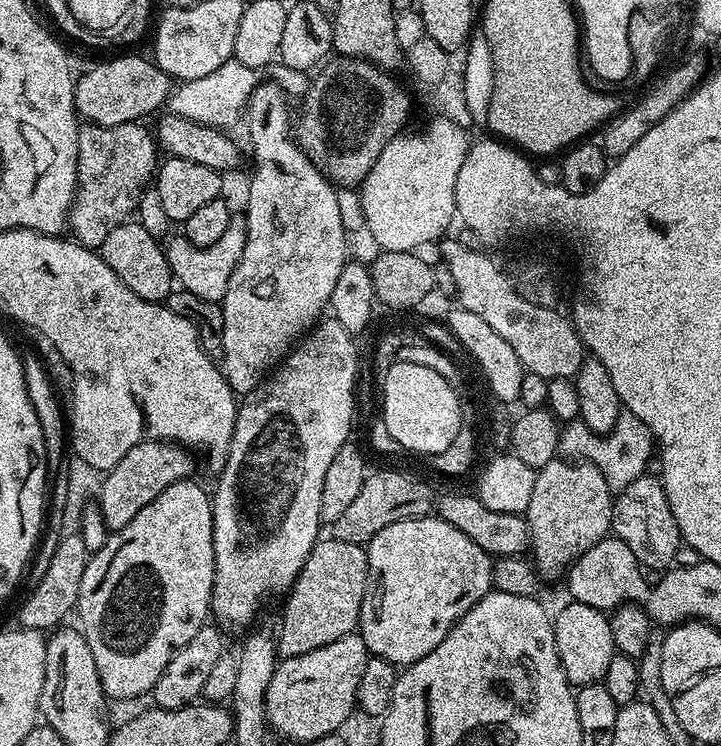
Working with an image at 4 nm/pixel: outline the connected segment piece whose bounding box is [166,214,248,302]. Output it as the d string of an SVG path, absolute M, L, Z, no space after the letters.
M236 214L233 215L230 226L226 226L226 234L222 234L222 238L214 242L214 246L199 248L190 243L183 234L176 234L176 237L173 235L167 241L169 244L166 244L166 251L175 283L185 292L198 294L198 298L223 301L226 290L230 286L230 278L242 259L242 250L246 250L247 233L247 219L243 215Z

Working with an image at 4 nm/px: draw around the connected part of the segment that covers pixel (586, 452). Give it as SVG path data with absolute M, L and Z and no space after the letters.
M627 410L621 411L614 430L610 430L604 436L592 432L577 418L565 423L560 429L559 455L573 462L592 464L598 470L602 470L606 486L612 489L613 493L619 494L635 479L647 473L648 460L654 455L652 431Z

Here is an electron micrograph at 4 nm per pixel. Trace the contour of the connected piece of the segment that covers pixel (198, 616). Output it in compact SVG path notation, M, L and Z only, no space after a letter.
M189 478L187 480L179 480L174 482L174 486L166 486L166 490L162 490L162 494L158 494L158 498L154 498L154 502L150 502L142 510L138 510L138 514L134 514L134 519L131 522L126 522L126 526L122 526L122 530L111 533L107 537L105 545L102 546L97 552L91 553L88 557L88 565L86 570L82 574L82 582L78 586L78 598L76 599L75 611L80 612L80 621L78 621L78 627L81 632L84 633L86 642L90 642L90 651L94 654L94 666L98 666L98 674L100 675L100 681L104 687L105 697L111 698L112 696L116 700L132 700L135 696L147 697L153 686L158 682L158 678L162 678L162 670L166 670L166 666L170 662L170 658L174 658L174 654L178 650L182 650L182 646L186 646L186 642L190 642L190 638L194 638L194 634L198 634L198 630L209 623L210 609L212 607L212 587L214 586L214 526L212 525L212 497L200 484L195 484L195 479Z

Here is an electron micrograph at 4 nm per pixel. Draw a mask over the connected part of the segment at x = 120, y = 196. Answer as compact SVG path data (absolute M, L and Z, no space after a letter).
M140 122L122 126L98 126L85 123L78 134L76 197L68 212L67 227L77 244L98 250L106 234L137 211L140 196L149 187L158 168L158 145L153 133Z

